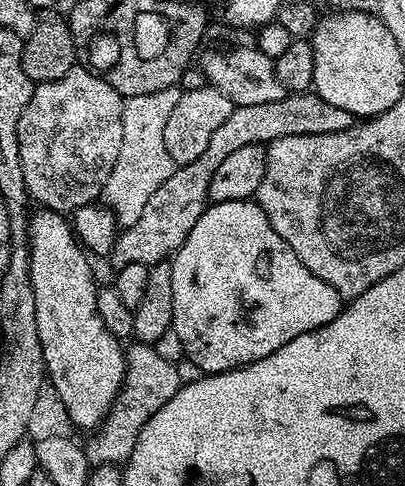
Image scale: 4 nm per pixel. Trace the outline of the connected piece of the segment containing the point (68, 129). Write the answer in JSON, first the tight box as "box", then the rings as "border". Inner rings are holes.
{"box":[17,65,123,213],"border":[[[83,65],[71,68],[65,77],[48,83],[40,83],[32,90],[29,105],[17,121],[17,141],[21,153],[21,169],[25,173],[28,196],[39,202],[40,208],[60,213],[74,213],[82,207],[92,206],[102,196],[105,181],[117,165],[117,153],[121,153],[121,121],[123,99],[94,71]]]}

